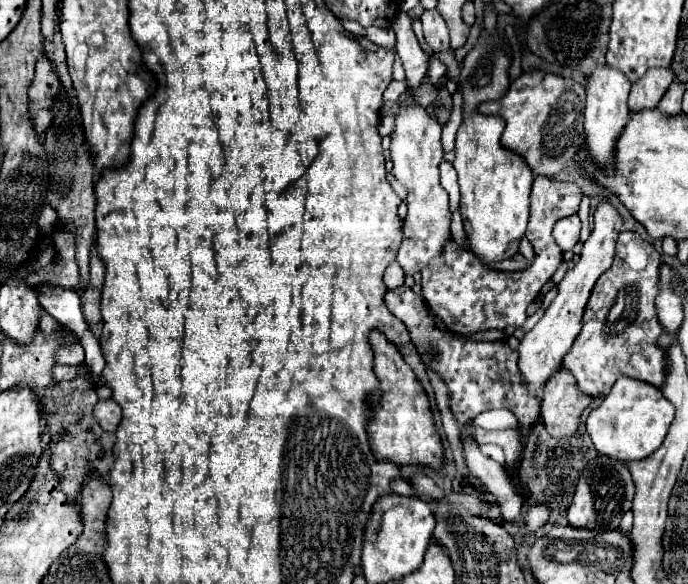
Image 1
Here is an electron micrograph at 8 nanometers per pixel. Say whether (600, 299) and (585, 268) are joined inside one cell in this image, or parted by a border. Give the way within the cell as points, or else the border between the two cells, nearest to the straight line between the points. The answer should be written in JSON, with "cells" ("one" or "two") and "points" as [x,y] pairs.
{"cells":"two","points":[[580,333],[582,315],[588,304],[588,299],[602,273],[610,270],[614,260],[616,243]]}

